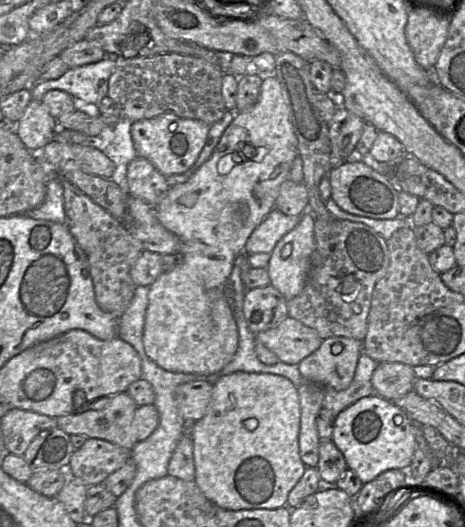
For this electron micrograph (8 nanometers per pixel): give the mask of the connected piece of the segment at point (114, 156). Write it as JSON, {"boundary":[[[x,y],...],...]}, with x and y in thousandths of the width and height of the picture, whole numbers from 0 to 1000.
{"boundary":[[[260,224],[243,243],[228,243],[206,262],[198,262],[196,273],[247,311],[247,323],[234,340],[267,364],[275,364],[271,317],[297,296],[280,252],[282,233],[284,230]]]}

